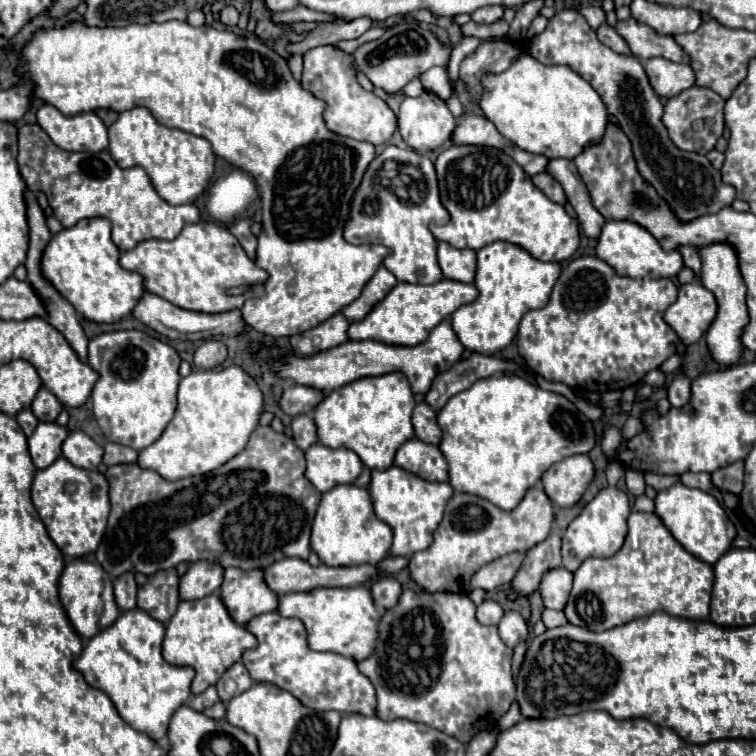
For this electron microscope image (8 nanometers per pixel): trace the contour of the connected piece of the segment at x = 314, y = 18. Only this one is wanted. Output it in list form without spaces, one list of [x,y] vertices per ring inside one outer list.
[[[304,6],[292,8],[288,12],[272,12],[271,18],[274,22],[285,24],[294,24],[294,22],[334,22],[334,18],[330,14],[322,14],[322,12],[314,12],[308,10]]]

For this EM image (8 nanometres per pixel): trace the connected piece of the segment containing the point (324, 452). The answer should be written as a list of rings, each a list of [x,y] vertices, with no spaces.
[[[312,444],[306,450],[306,478],[320,492],[328,492],[338,484],[352,484],[360,472],[362,460],[348,448]]]

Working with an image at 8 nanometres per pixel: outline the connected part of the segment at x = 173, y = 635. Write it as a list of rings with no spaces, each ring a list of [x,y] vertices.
[[[210,594],[200,600],[182,600],[176,614],[166,626],[166,638],[162,646],[162,656],[174,666],[192,666],[196,676],[192,680],[192,692],[200,694],[208,686],[214,686],[220,676],[242,658],[242,652],[254,648],[256,636],[248,632],[246,626],[234,622],[222,604],[218,594]]]

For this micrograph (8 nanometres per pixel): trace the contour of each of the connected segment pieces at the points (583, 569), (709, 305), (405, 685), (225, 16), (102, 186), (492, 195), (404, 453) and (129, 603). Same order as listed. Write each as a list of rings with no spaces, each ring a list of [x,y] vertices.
[[[632,512],[628,518],[628,536],[620,552],[614,554],[612,558],[588,558],[574,572],[574,586],[564,612],[570,624],[584,626],[592,632],[604,632],[638,618],[646,618],[654,612],[666,612],[670,616],[702,622],[708,620],[712,584],[714,584],[714,568],[702,562],[700,558],[692,556],[688,550],[684,550],[684,546],[670,534],[670,530],[656,514]]]
[[[700,282],[680,286],[678,300],[670,304],[664,320],[674,328],[680,340],[688,346],[696,342],[716,318],[716,298]]]
[[[404,590],[400,602],[386,610],[380,620],[380,638],[374,656],[358,662],[358,668],[376,688],[378,718],[412,720],[428,724],[460,742],[470,742],[480,730],[498,722],[514,702],[512,648],[502,644],[496,626],[482,626],[476,620],[476,604],[466,594],[414,592]]]
[[[226,6],[222,12],[220,12],[220,22],[228,28],[236,28],[238,24],[238,10],[234,6]]]
[[[26,124],[18,130],[16,160],[26,186],[32,192],[46,194],[54,216],[64,228],[72,228],[82,218],[108,218],[112,222],[112,240],[122,252],[150,238],[174,240],[186,224],[200,220],[194,204],[172,206],[162,200],[142,168],[122,170],[106,150],[96,154],[66,152],[58,148],[40,126]]]
[[[452,146],[438,156],[436,174],[438,174],[442,204],[452,216],[446,226],[432,228],[436,240],[448,242],[450,246],[460,250],[462,248],[480,250],[486,244],[504,240],[522,246],[534,258],[544,262],[564,262],[578,250],[578,240],[580,240],[578,222],[568,216],[564,206],[552,202],[540,188],[536,188],[532,176],[526,174],[524,168],[516,164],[506,152],[486,146]]]
[[[412,438],[398,448],[394,466],[404,468],[428,482],[448,482],[448,464],[440,448],[418,438]]]
[[[124,572],[122,576],[114,578],[114,594],[120,610],[132,610],[136,608],[136,580],[132,572]]]

